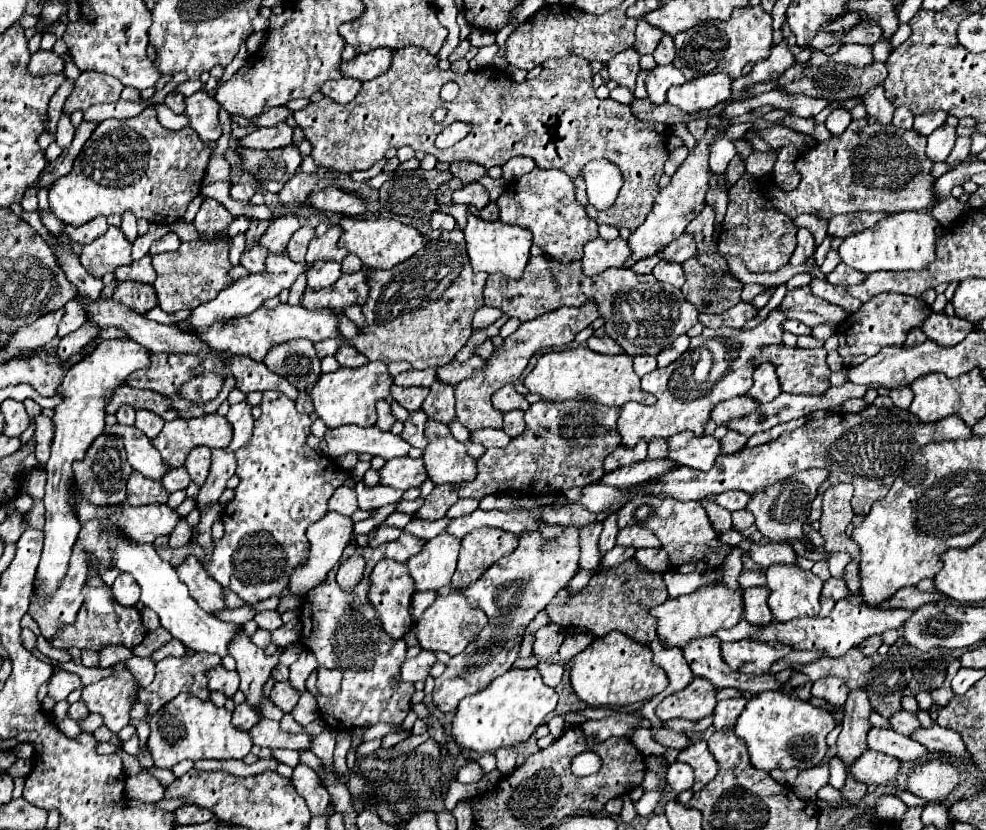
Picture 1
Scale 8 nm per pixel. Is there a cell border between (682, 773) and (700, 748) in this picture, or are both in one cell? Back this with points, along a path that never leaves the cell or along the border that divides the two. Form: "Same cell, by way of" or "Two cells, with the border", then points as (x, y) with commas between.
Two cells, with the border (677, 761), (689, 764), (694, 769), (695, 782), (692, 786), (692, 789)

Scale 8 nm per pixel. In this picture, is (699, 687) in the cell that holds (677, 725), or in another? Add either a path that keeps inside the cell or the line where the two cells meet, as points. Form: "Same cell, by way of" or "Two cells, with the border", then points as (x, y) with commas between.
Two cells, with the border (664, 723), (674, 718), (681, 718), (684, 720), (695, 722), (703, 720), (704, 718), (713, 715)

